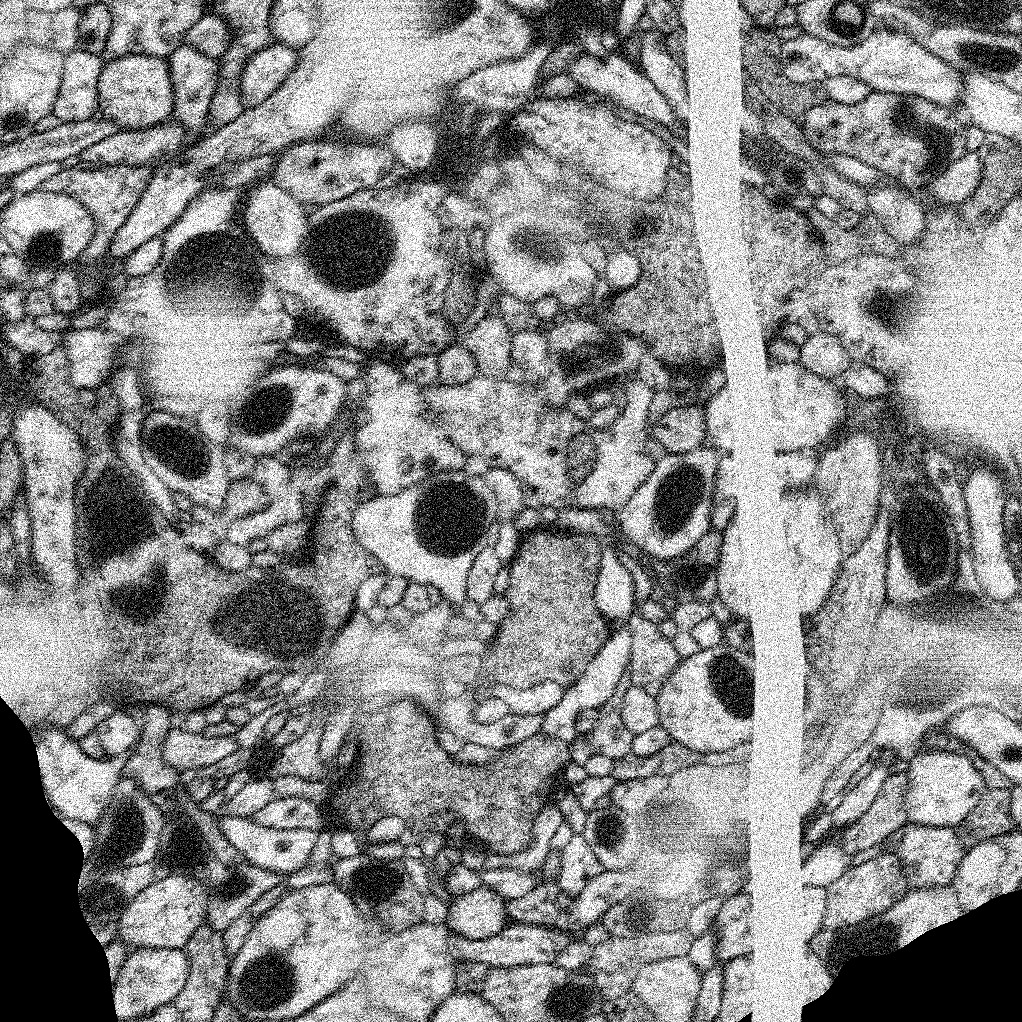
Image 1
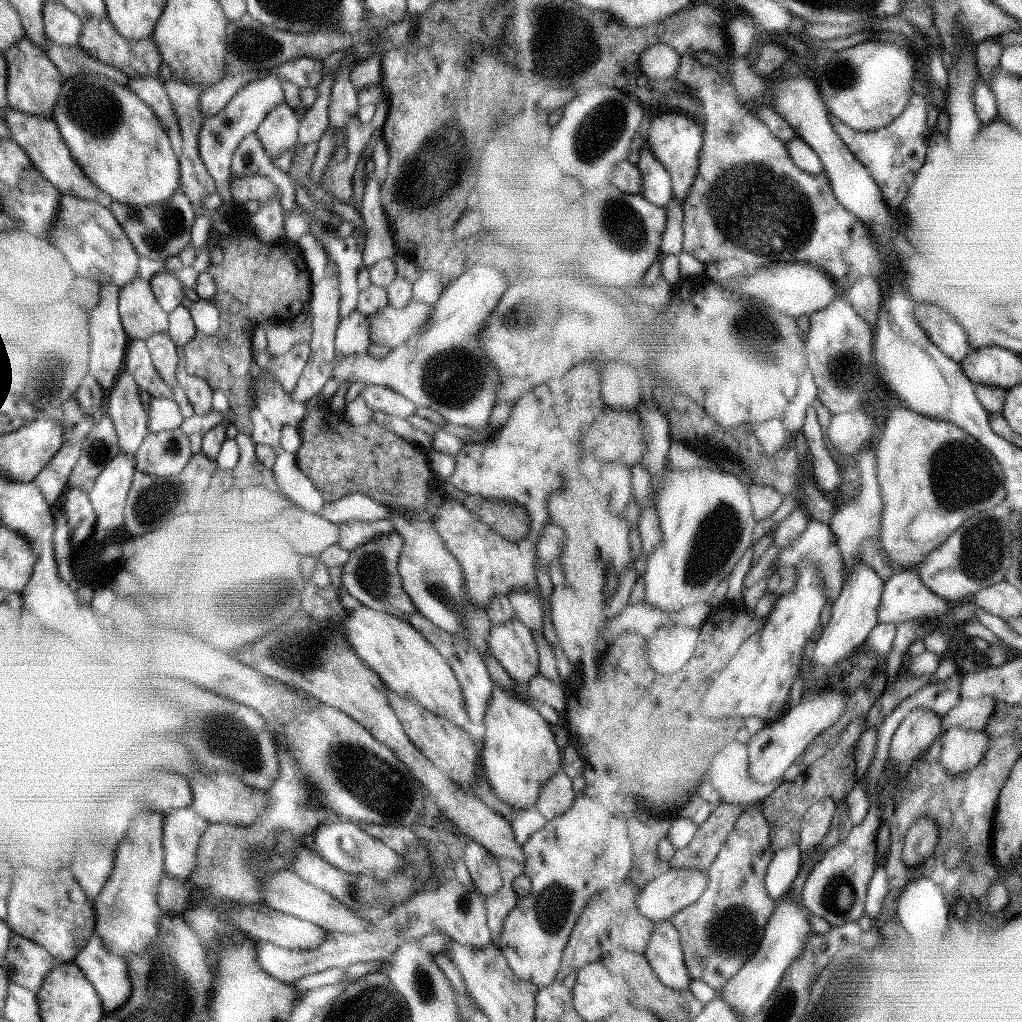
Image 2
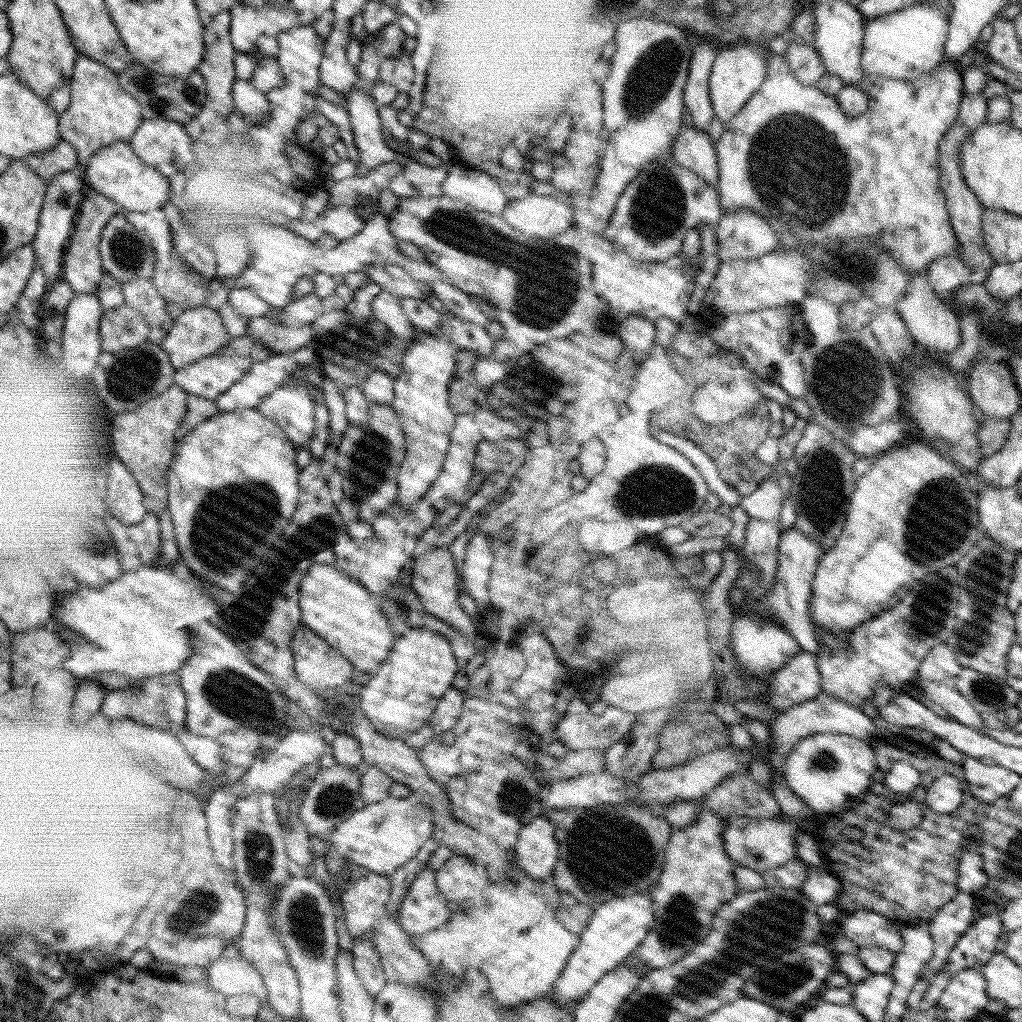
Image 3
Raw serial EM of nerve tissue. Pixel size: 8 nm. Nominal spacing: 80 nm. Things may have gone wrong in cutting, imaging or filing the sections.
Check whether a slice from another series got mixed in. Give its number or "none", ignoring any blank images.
none

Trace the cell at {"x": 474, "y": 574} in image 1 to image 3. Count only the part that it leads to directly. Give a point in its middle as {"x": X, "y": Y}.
{"x": 389, "y": 278}

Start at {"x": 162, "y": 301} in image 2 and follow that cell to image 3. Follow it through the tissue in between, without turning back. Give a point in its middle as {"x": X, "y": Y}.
{"x": 162, "y": 145}

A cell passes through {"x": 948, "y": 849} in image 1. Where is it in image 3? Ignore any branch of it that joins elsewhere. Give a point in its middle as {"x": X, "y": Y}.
{"x": 17, "y": 594}

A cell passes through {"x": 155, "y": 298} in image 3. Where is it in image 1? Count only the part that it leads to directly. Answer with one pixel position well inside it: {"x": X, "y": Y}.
{"x": 581, "y": 865}

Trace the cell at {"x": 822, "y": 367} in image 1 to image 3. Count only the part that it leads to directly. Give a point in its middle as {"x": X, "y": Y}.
{"x": 444, "y": 717}

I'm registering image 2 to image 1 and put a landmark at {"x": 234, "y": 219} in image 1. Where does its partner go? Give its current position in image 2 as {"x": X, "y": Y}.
{"x": 819, "y": 250}

